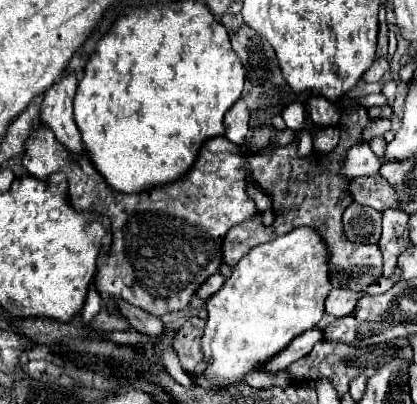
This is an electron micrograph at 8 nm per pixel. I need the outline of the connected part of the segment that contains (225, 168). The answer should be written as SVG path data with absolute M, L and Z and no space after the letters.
M38 126L34 134L26 140L26 154L22 164L32 176L40 180L48 180L50 174L62 172L68 180L68 200L74 210L98 212L110 218L112 224L110 254L108 258L102 258L98 262L98 272L94 278L94 286L100 292L108 312L120 314L116 300L124 300L136 308L146 310L152 316L164 316L170 312L186 310L190 306L190 300L194 298L202 282L208 280L212 274L220 272L222 242L226 238L226 232L232 226L246 222L258 214L254 200L248 196L248 184L254 184L256 180L252 172L246 168L246 158L248 152L242 152L242 146L236 146L224 136L210 138L202 146L198 160L186 178L142 194L118 194L116 190L106 188L104 178L96 172L96 168L92 166L86 154L82 154L80 158L72 156L70 152L58 154L58 142L54 140L54 134L44 126Z

